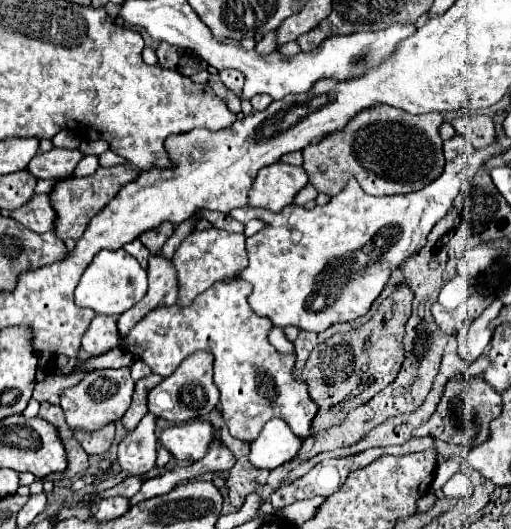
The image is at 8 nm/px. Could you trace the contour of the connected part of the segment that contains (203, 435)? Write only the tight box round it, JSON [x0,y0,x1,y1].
[160,421,216,461]

